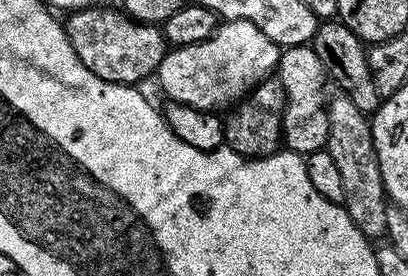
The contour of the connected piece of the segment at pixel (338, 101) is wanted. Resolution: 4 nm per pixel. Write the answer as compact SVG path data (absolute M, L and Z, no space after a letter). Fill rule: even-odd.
M342 93L327 100L328 146L326 150L342 177L343 208L350 221L370 241L380 241L386 235L386 213L390 206L388 194L382 185L382 169L378 169L378 153L374 153L374 137L369 116Z

